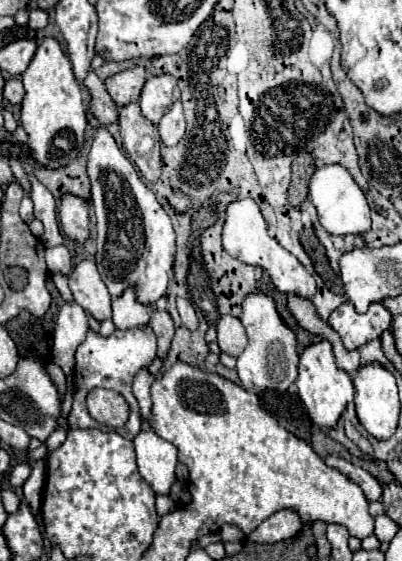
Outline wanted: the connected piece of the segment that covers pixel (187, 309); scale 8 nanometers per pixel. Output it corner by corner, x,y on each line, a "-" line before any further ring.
177,298
177,310
179,310
181,322
183,322
189,330
197,330
199,320
197,320
197,314
195,314
193,304
191,304
189,300
185,300
185,298

